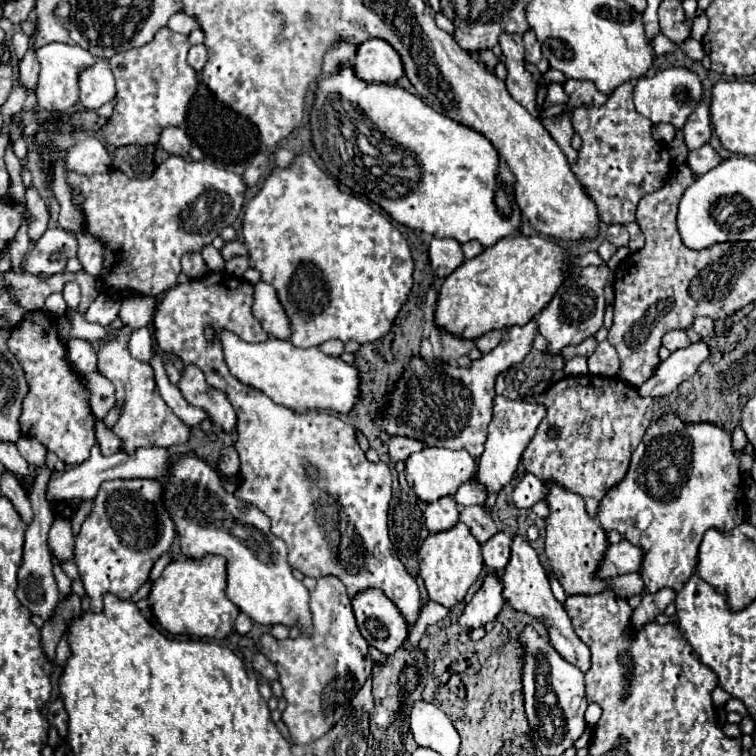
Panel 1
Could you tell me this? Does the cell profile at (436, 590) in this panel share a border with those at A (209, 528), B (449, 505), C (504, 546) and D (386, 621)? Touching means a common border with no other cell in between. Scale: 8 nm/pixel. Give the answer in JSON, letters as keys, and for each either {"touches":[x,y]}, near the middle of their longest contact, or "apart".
{"A":"apart","B":{"touches":[445,529]},"C":{"touches":[482,555]},"D":"apart"}

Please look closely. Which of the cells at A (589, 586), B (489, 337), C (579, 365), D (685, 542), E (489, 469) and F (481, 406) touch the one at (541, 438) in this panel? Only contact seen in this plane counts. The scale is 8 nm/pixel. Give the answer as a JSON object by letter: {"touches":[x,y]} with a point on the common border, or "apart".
{"A":{"touches":[574,493]},"B":"apart","C":{"touches":[577,375]},"D":{"touches":[625,473]},"E":{"touches":[536,428]},"F":"apart"}

